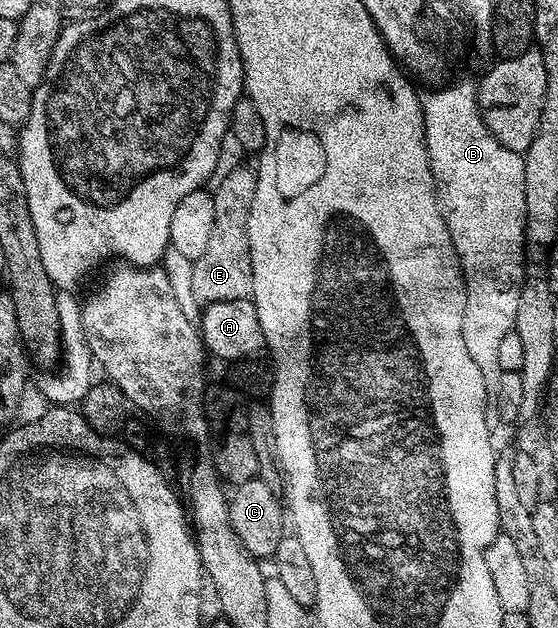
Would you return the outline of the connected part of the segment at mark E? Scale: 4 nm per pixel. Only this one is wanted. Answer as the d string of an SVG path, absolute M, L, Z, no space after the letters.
M240 165L220 180L220 184L213 187L214 207L216 208L216 220L212 224L212 237L208 239L208 249L204 256L200 256L189 267L190 290L199 304L207 302L223 302L224 300L240 300L242 298L242 286L250 286L246 282L246 274L250 274L250 262L246 262L246 206L250 206L250 194L254 194L254 178L250 178L250 169Z

